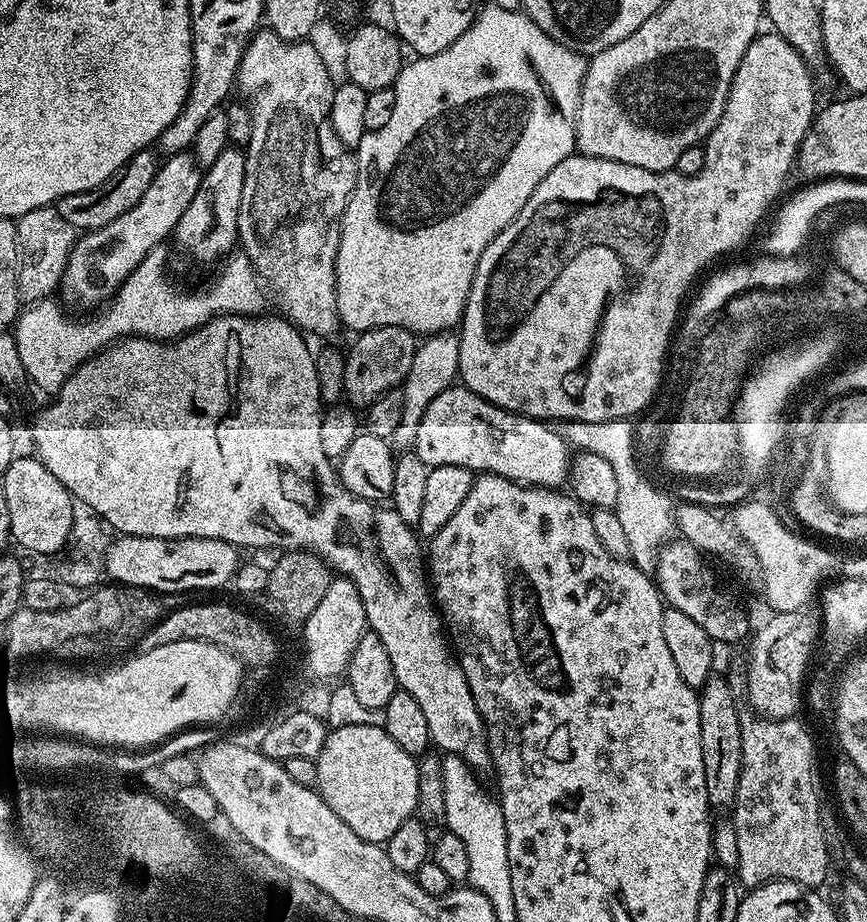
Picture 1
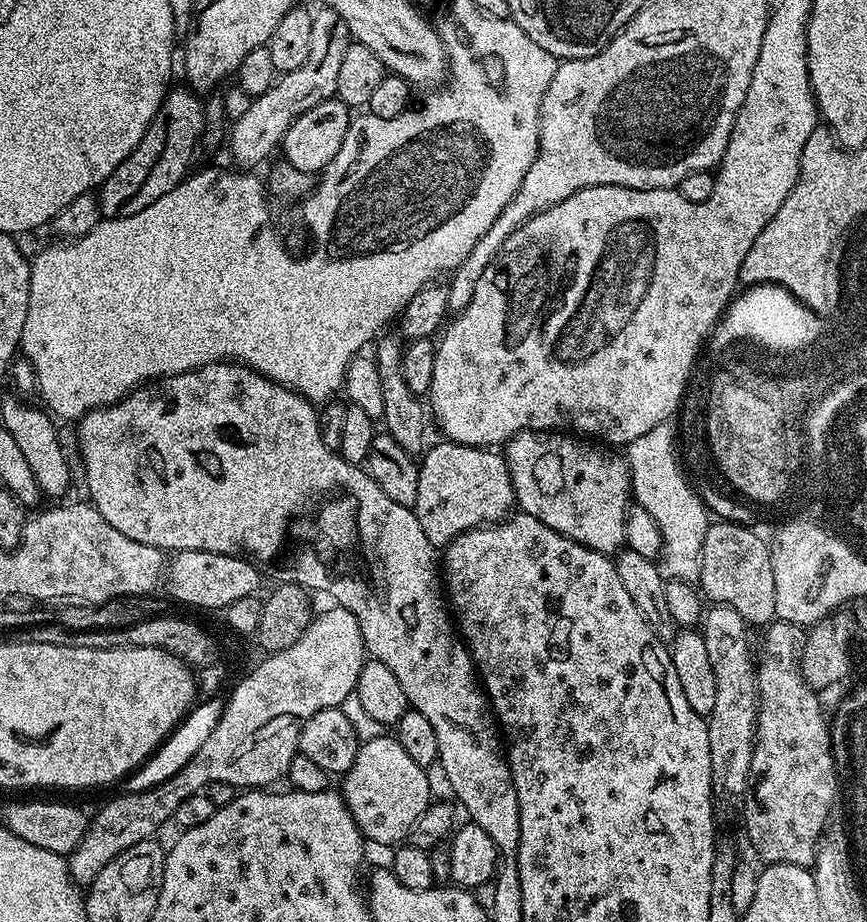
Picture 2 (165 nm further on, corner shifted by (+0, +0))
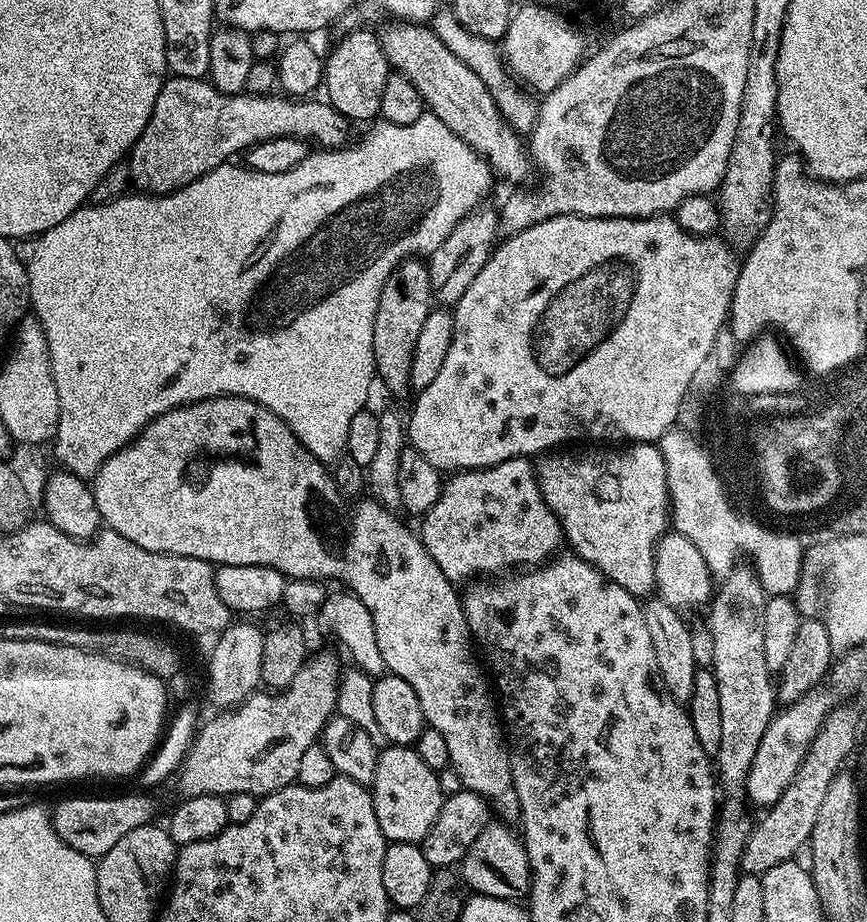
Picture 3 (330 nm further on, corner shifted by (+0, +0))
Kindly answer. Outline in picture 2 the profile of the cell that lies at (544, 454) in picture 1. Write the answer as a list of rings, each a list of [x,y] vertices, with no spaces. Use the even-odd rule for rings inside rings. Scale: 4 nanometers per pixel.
[[[531,430],[519,432],[503,449],[502,455],[508,462],[510,478],[516,491],[519,511],[538,518],[550,530],[578,542],[595,552],[616,554],[625,543],[624,519],[628,516],[632,493],[632,473],[628,470],[627,459],[623,455],[611,456],[603,447],[595,448],[595,443],[583,439],[571,440],[571,435],[556,430],[541,433]]]

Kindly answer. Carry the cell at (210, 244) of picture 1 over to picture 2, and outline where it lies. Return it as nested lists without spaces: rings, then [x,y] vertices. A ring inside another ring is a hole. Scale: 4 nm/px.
[[[322,6],[318,10],[313,13],[310,55],[306,57],[306,62],[298,66],[298,70],[283,73],[268,92],[253,99],[250,110],[246,110],[242,118],[231,121],[226,148],[232,151],[237,169],[256,170],[275,148],[277,151],[283,145],[286,130],[296,117],[318,106],[318,102],[335,97],[342,57],[346,55],[352,39],[345,20],[334,9]]]

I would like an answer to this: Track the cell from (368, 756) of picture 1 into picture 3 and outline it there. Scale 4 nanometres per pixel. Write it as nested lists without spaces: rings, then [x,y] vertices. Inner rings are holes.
[[[384,746],[376,757],[376,769],[370,785],[374,814],[382,826],[385,840],[394,844],[419,844],[426,838],[438,810],[444,805],[445,792],[438,786],[436,772],[418,758],[415,747]]]

